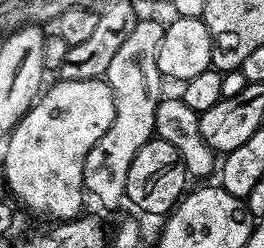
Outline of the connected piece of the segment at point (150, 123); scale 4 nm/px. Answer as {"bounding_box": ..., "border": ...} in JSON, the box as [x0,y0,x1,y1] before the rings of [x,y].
{"bounding_box":[83,19,165,207],"border":[[[144,19],[133,24],[131,37],[127,37],[127,41],[123,41],[123,45],[115,52],[111,65],[107,65],[107,73],[103,78],[115,97],[115,121],[111,121],[111,129],[107,129],[107,133],[103,133],[103,137],[99,137],[99,141],[95,141],[91,153],[87,153],[87,161],[83,161],[85,194],[92,202],[94,199],[95,202],[102,203],[105,207],[117,207],[123,203],[131,161],[135,161],[135,153],[139,153],[139,149],[143,149],[143,145],[147,145],[147,141],[154,138],[155,109],[159,109],[163,98],[163,92],[161,92],[163,76],[157,64],[157,50],[161,44],[165,27],[157,19]]]}

